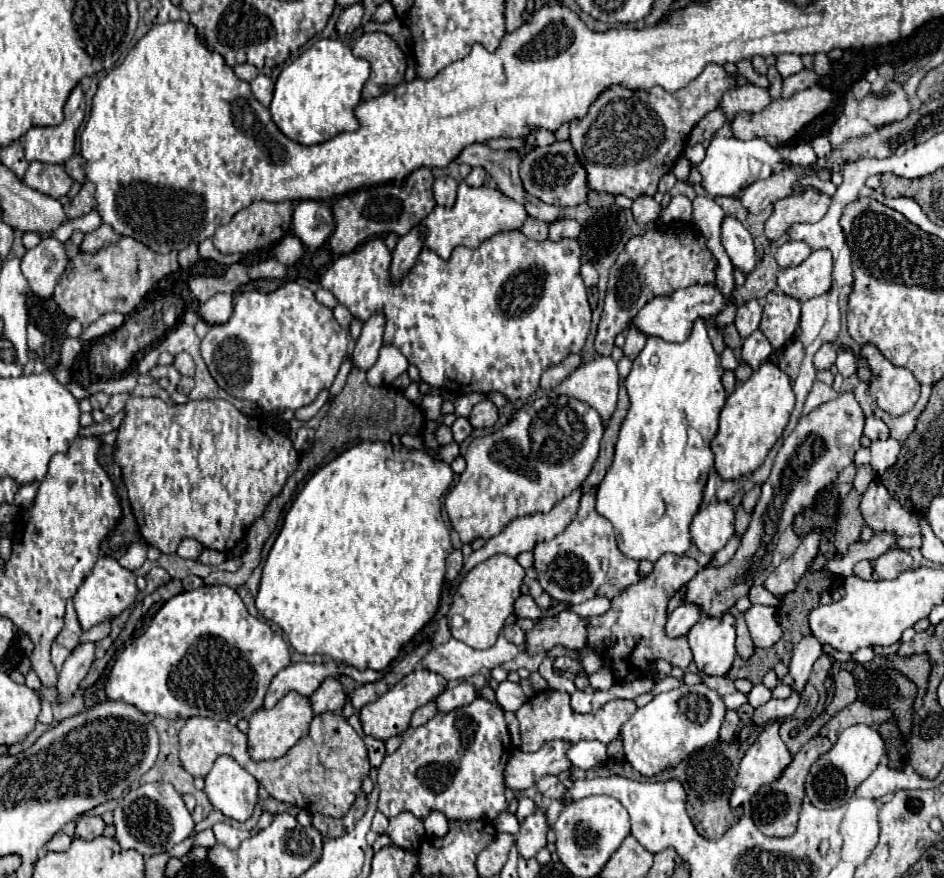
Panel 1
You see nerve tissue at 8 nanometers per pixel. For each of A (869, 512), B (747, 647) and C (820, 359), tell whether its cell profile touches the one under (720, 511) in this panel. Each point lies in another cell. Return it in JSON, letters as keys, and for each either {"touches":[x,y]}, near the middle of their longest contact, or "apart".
{"A":"apart","B":"apart","C":"apart"}

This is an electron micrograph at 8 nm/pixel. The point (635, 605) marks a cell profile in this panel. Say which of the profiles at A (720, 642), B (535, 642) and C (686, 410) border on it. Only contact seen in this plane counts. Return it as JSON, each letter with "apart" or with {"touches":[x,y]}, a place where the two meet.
{"A":{"touches":[690,647]},"B":{"touches":[585,632]},"C":{"touches":[669,552]}}

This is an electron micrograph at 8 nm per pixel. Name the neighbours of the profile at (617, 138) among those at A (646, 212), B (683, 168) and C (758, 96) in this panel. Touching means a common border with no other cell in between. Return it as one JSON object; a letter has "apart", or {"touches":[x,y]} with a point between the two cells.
{"A":{"touches":[646,195]},"B":{"touches":[675,162]},"C":{"touches":[723,94]}}

